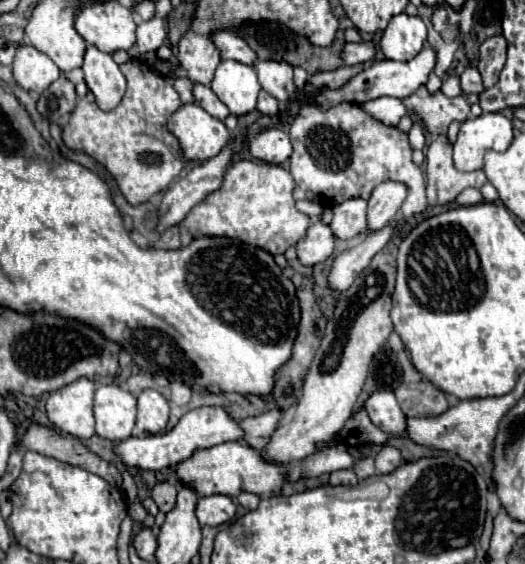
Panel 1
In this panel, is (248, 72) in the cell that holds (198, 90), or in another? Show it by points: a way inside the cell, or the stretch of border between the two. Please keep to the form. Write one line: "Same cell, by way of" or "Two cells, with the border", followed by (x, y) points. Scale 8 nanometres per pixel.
Two cells, with the border (210, 85), (210, 88), (212, 88), (214, 94), (216, 94), (216, 96), (218, 96), (218, 98), (228, 107), (228, 110), (230, 110), (230, 115)

